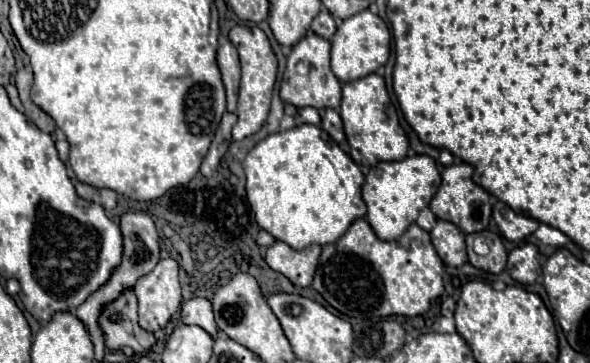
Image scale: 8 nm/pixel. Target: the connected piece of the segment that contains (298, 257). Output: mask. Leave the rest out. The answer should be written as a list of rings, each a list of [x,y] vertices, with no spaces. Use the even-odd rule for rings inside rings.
[[[277,240],[273,246],[267,248],[265,262],[275,270],[287,276],[295,286],[309,286],[313,282],[313,274],[319,262],[321,246],[311,244],[303,250],[293,250],[285,242]]]

